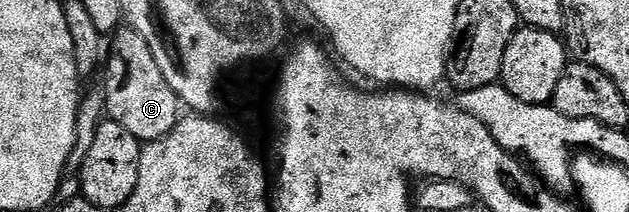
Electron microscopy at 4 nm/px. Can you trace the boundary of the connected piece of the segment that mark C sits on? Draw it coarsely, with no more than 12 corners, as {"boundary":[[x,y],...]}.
{"boundary":[[112,33],[103,112],[138,142],[176,126],[179,101],[147,42]]}

